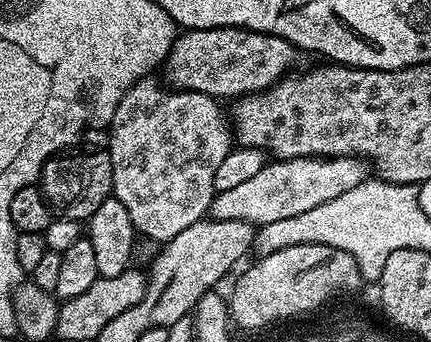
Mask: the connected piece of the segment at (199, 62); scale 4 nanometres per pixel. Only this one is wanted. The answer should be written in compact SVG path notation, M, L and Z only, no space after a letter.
M193 28L175 37L165 61L166 83L175 90L200 92L216 98L251 96L255 92L266 92L288 75L296 67L295 55L297 49L294 44L285 38L266 36L264 32L251 32L247 28Z

